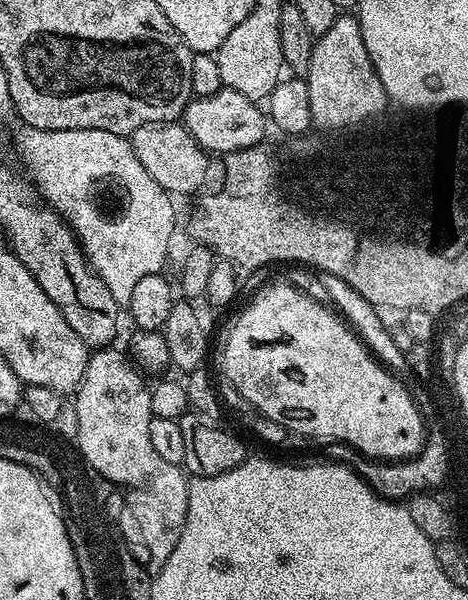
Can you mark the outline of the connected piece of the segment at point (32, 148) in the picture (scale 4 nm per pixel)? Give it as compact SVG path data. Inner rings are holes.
M27 125L20 129L17 150L37 193L72 228L90 268L107 284L111 296L115 296L118 304L128 304L135 283L143 280L143 276L166 269L165 257L173 238L174 199L147 176L147 168L139 164L139 156L135 156L128 137L102 130L40 130ZM97 174L121 178L129 186L129 198L133 202L129 202L129 214L121 222L105 222L93 210L93 194L89 190L97 182Z

